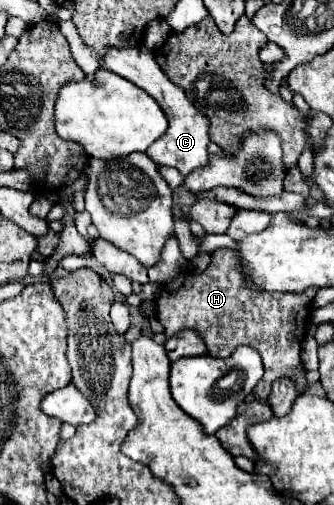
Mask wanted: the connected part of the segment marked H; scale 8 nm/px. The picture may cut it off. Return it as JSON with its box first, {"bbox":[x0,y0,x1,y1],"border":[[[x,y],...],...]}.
{"bbox":[155,249,317,399],"border":[[[217,249],[211,255],[211,263],[203,273],[183,271],[169,285],[163,287],[155,305],[157,319],[165,327],[165,335],[171,337],[183,329],[195,329],[207,349],[209,355],[231,355],[235,347],[249,345],[259,351],[265,377],[253,389],[255,399],[267,399],[271,393],[271,383],[277,377],[291,377],[299,393],[305,393],[305,369],[299,357],[301,341],[305,337],[305,317],[309,317],[309,305],[315,297],[317,289],[305,289],[303,293],[267,293],[251,287],[243,277],[243,267],[235,251]]]}

